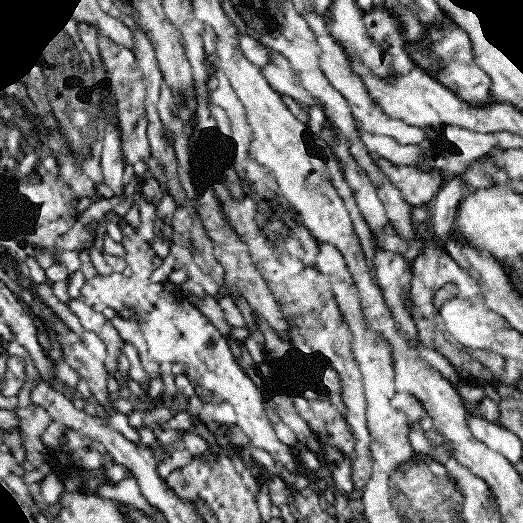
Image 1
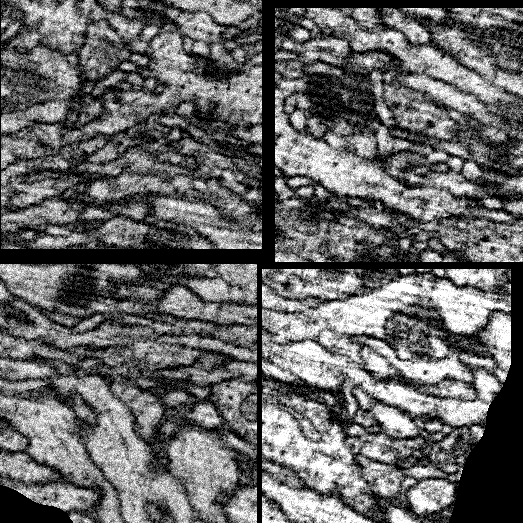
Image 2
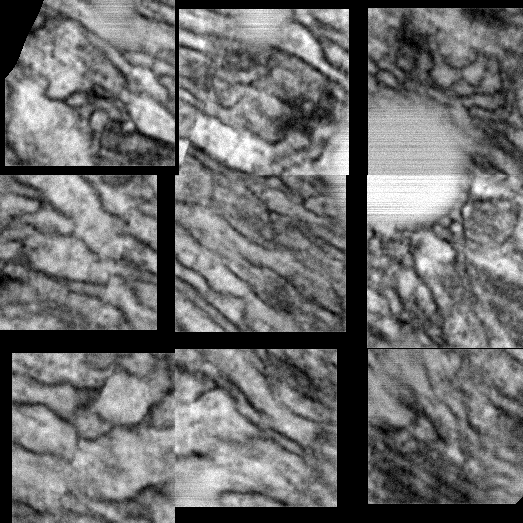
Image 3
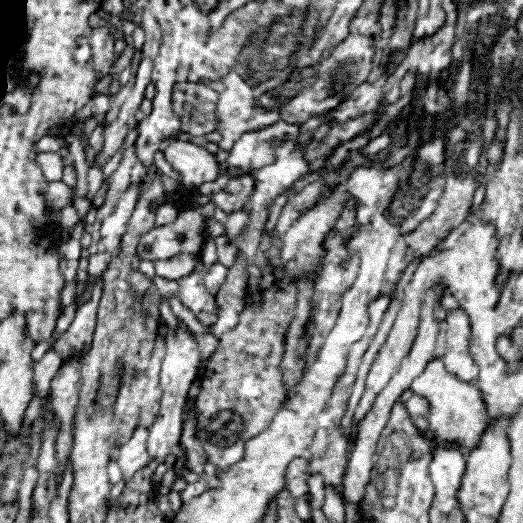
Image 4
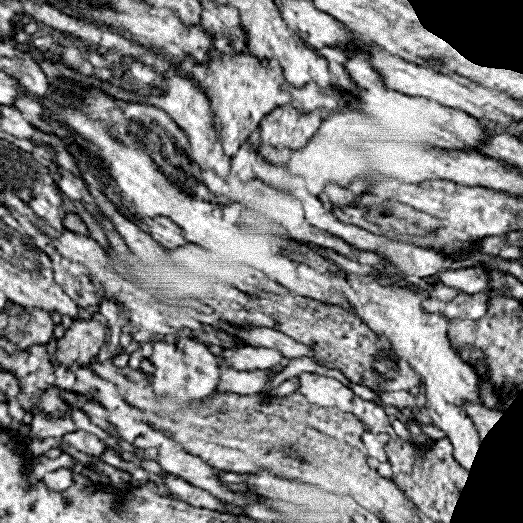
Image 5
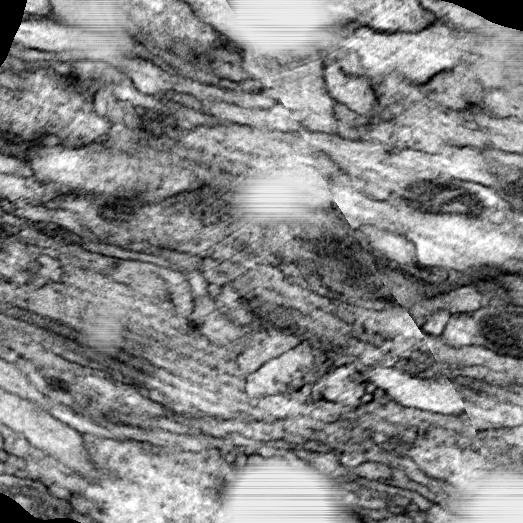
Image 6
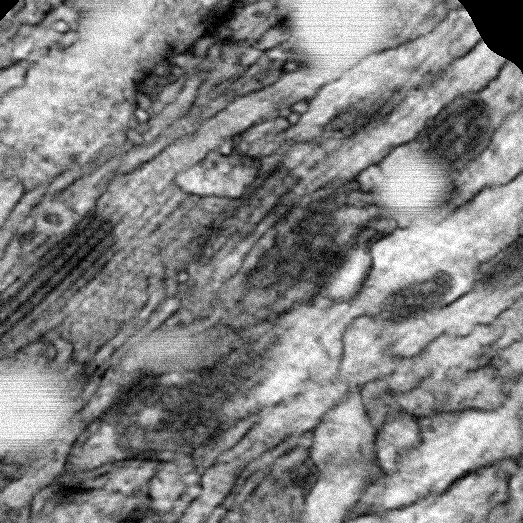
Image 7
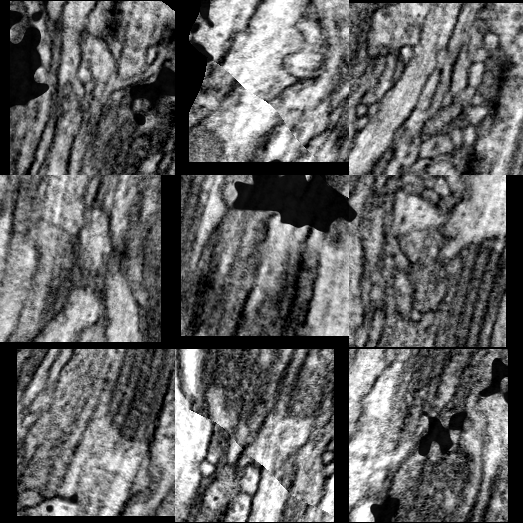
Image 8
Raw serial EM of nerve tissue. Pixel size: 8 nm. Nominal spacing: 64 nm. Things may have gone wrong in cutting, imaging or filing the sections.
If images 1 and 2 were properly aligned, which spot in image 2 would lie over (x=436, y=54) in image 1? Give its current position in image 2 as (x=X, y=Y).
(x=20, y=474)

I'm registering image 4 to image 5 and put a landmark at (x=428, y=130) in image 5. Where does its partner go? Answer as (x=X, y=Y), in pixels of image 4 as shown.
(x=480, y=472)

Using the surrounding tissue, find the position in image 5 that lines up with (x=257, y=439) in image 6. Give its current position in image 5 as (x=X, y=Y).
(x=127, y=438)

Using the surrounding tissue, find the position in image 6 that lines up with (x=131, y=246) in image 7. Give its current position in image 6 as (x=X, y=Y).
(x=166, y=339)

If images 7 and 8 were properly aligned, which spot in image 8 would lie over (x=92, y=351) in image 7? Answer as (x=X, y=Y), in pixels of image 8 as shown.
(x=385, y=328)

